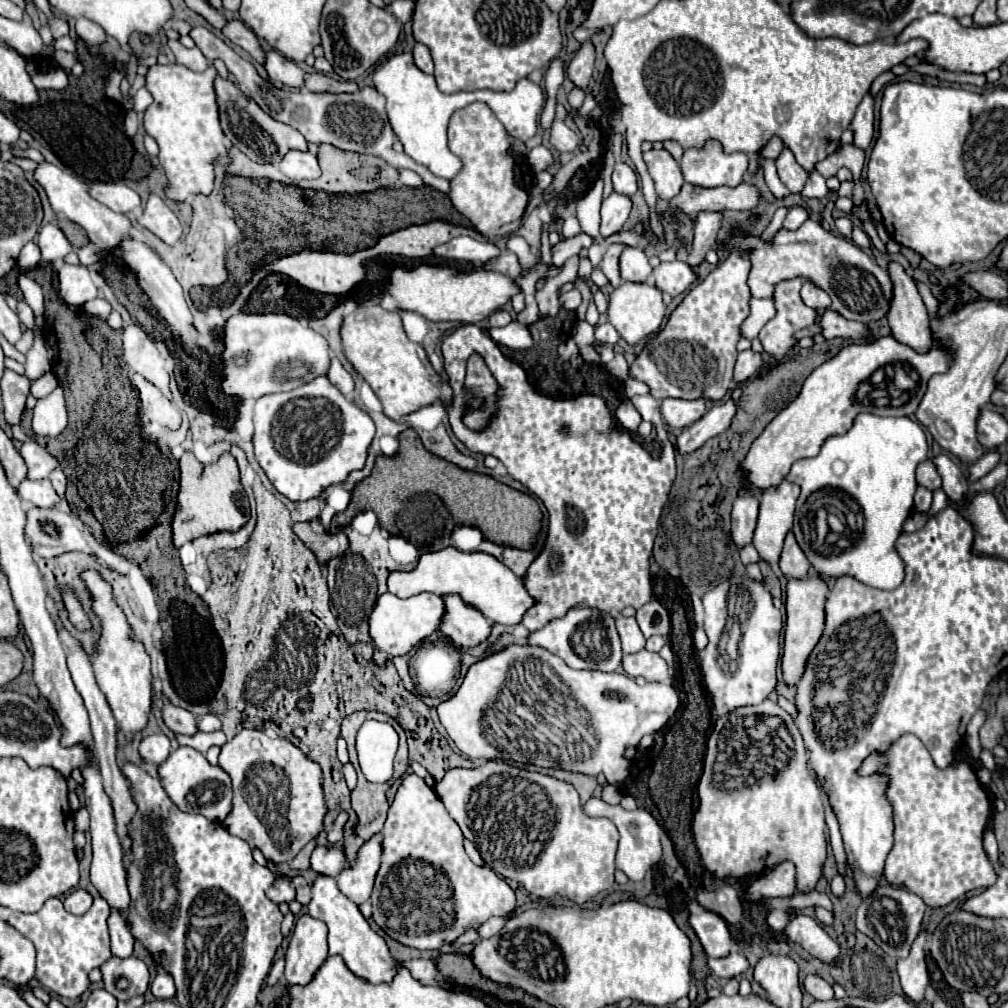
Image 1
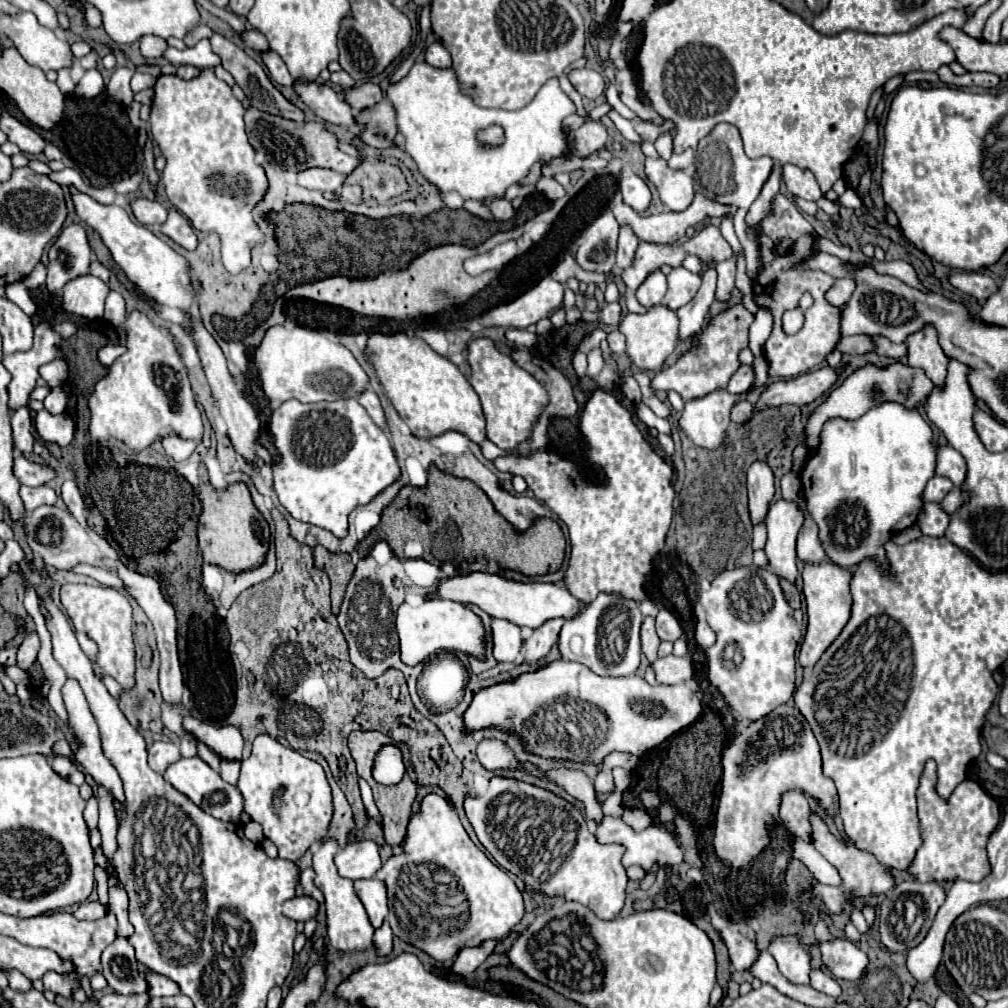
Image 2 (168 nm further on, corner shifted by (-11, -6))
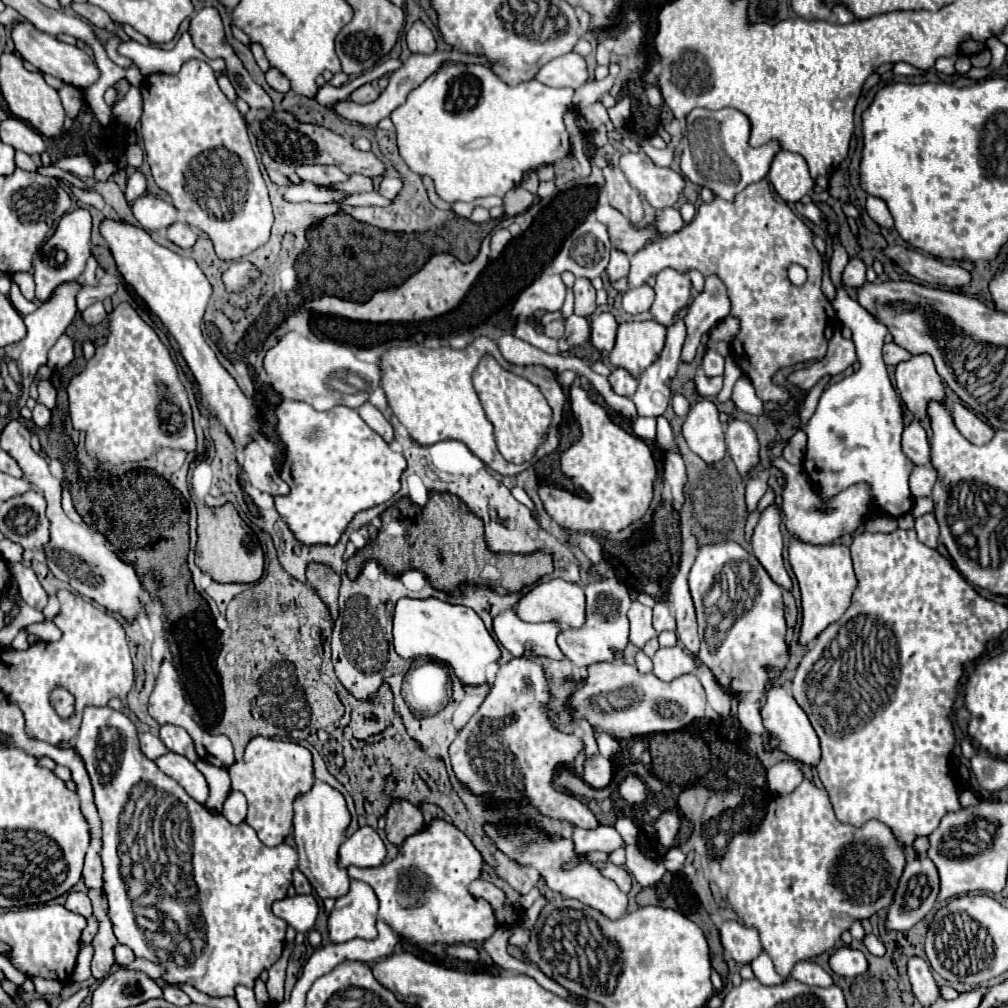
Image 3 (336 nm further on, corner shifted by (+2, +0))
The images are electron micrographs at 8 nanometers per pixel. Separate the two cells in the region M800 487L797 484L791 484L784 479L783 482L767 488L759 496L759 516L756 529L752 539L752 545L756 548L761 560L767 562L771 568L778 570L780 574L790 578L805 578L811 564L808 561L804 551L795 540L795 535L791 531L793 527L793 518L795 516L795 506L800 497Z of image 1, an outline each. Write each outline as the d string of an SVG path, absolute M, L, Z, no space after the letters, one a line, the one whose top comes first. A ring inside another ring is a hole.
M784 479L777 486L767 488L759 496L759 516L751 543L756 548L761 560L767 562L774 570L778 570L783 544L788 531L791 531L793 527L795 506L798 497L800 497L800 492L800 487L797 484L791 484Z
M788 531L780 555L778 572L786 575L787 579L801 579L809 574L808 569L810 569L810 567L811 564L808 561L807 556L804 554L804 551L800 549L797 540L795 540L793 531Z

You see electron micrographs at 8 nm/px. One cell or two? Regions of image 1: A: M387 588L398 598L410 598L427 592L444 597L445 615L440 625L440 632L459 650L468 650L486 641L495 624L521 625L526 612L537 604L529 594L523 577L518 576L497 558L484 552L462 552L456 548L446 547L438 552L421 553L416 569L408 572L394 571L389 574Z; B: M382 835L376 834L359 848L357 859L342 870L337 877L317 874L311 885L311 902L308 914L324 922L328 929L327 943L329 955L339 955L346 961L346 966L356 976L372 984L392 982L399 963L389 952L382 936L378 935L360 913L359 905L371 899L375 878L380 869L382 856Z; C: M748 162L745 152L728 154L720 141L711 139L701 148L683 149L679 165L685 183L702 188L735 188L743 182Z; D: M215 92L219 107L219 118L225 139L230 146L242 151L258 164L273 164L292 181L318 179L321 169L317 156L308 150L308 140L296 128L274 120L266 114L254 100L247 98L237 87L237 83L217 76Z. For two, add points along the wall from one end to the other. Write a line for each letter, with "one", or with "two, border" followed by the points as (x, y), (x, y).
A: two, border (444, 597), (454, 593), (465, 603), (477, 608), (495, 622)
B: two, border (335, 877), (337, 887), (358, 905)
C: one
D: two, border (307, 151), (290, 150), (278, 162), (278, 165)

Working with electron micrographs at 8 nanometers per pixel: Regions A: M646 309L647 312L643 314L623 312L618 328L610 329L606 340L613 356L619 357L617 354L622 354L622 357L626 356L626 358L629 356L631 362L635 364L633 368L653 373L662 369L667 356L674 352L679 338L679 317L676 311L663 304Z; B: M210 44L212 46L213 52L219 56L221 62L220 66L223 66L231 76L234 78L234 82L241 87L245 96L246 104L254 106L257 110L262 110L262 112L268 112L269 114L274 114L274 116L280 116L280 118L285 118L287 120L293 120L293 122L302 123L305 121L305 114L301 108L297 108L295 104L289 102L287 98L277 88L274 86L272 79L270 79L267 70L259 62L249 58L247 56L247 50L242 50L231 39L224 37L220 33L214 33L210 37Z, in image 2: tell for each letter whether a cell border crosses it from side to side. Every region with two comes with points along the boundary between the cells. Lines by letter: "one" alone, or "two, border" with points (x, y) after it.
A: two, border (616, 328), (625, 337), (625, 355)
B: one

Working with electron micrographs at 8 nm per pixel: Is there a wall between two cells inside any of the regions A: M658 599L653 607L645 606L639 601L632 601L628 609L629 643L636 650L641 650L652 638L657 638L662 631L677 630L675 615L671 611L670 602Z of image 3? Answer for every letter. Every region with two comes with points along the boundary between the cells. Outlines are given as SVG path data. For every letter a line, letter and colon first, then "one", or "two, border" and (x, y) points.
A: two, border (653, 607), (652, 625), (659, 632)

